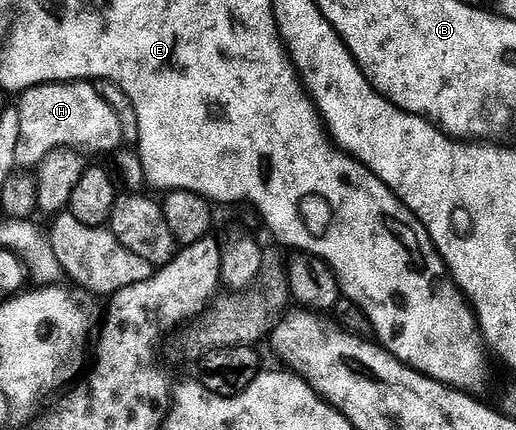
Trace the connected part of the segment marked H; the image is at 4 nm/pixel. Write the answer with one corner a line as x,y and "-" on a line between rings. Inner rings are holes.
91,82
43,83
28,88
19,99
22,135
18,141
16,161
21,168
39,168
48,155
65,149
85,156
108,155
111,151
121,150
125,124
121,123
115,109
96,92

